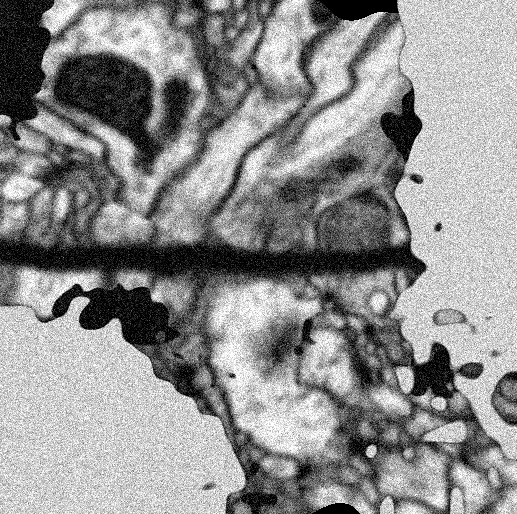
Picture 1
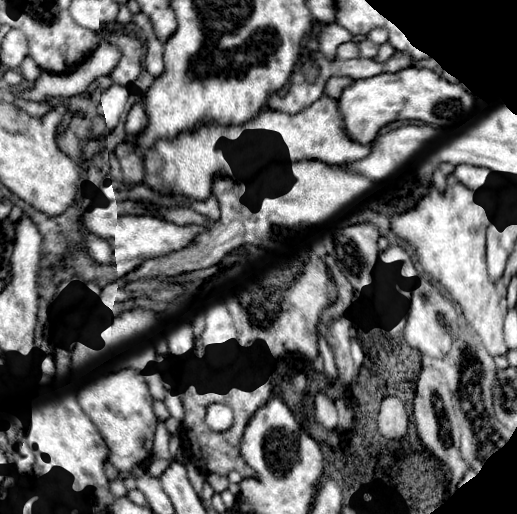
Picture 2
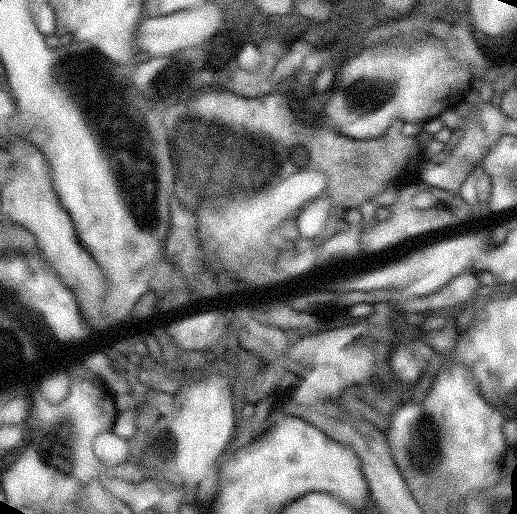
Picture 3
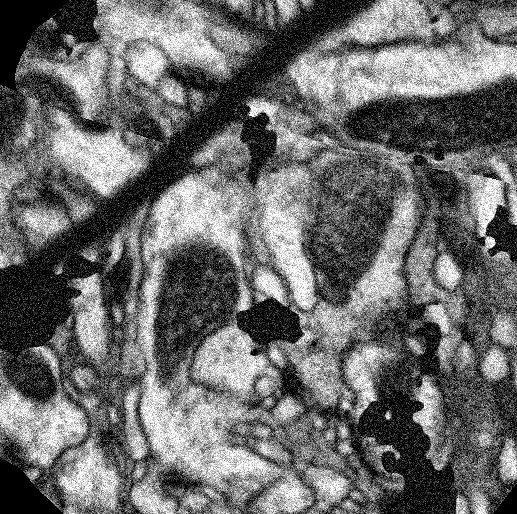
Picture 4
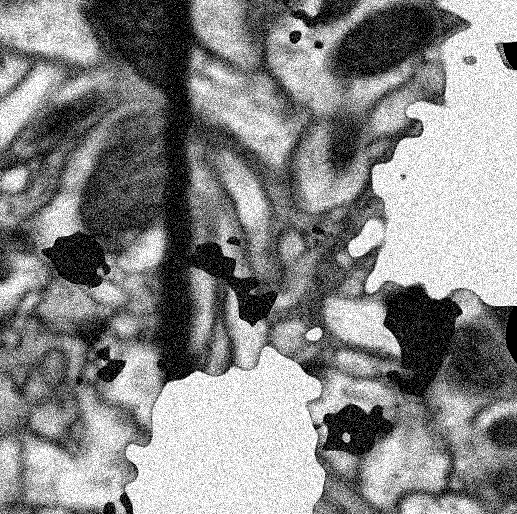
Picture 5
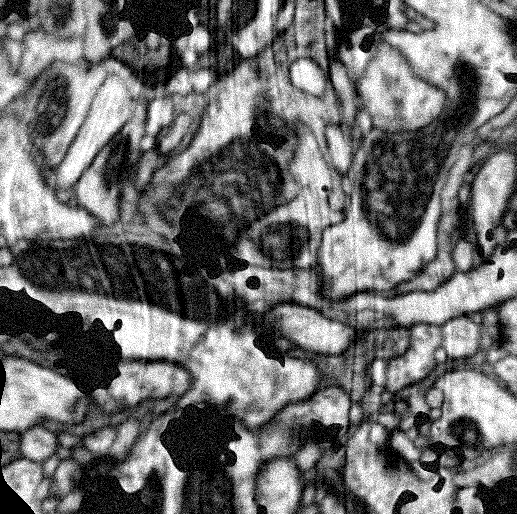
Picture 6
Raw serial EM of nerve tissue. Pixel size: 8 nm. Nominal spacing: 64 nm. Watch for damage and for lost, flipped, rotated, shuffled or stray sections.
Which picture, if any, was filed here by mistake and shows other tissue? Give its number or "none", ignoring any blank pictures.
none

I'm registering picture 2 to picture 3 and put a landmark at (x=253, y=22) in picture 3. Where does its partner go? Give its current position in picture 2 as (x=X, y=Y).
(x=380, y=381)

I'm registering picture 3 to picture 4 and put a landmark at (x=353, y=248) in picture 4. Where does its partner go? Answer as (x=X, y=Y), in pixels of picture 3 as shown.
(x=253, y=146)

